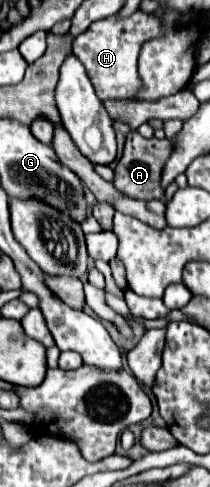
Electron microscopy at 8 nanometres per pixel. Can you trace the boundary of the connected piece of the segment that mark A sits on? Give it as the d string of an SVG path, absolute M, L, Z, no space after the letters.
M132 132L128 134L126 138L126 146L124 146L124 154L122 158L118 160L116 164L116 170L114 170L114 186L128 194L128 196L134 196L138 200L162 200L164 198L164 190L160 186L160 180L162 180L162 170L164 170L164 164L168 160L168 156L174 152L174 142L164 138L164 140L158 140L158 138L142 138L138 132Z

